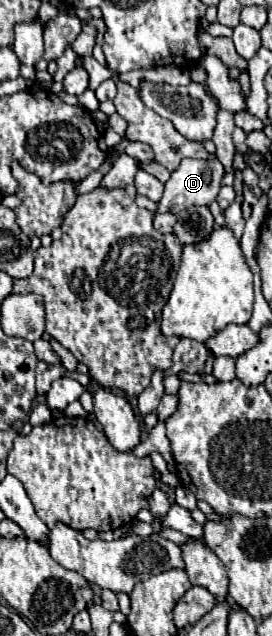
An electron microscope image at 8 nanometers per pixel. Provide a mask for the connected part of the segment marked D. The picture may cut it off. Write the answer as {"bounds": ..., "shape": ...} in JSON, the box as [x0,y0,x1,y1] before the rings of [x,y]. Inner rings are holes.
{"bounds":[157,158,223,214],"shape":[[[185,158],[165,184],[163,198],[157,212],[177,214],[195,204],[207,206],[219,194],[223,166],[219,160],[191,160]]]}

